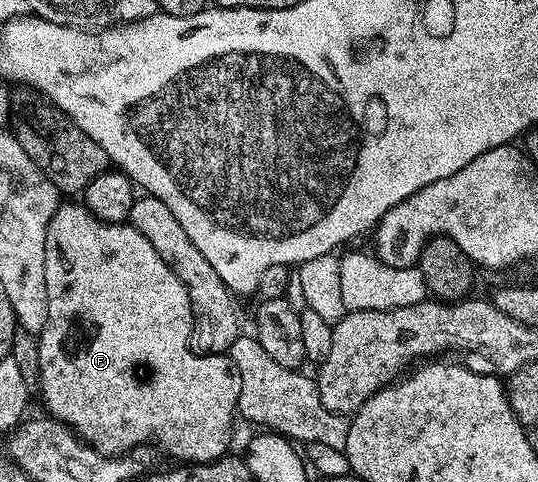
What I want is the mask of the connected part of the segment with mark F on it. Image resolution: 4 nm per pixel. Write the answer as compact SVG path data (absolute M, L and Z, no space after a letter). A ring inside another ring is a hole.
M59 203L58 209L48 222L48 230L44 238L44 282L48 290L48 318L44 322L44 330L37 333L36 339L40 350L40 393L51 417L63 420L70 425L87 443L99 450L129 450L139 446L149 445L150 440L159 440L170 448L176 456L186 457L192 464L209 464L227 455L230 439L234 436L234 418L240 398L240 374L230 360L229 355L200 356L190 346L190 331L194 328L194 315L190 309L188 290L184 290L184 282L176 278L176 274L156 254L152 242L140 234L129 222L124 224L109 224L96 218L86 209L85 203Z

